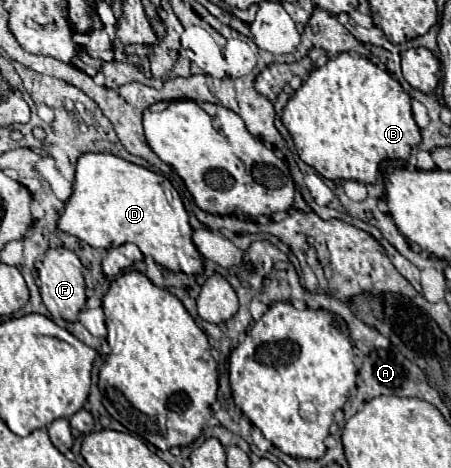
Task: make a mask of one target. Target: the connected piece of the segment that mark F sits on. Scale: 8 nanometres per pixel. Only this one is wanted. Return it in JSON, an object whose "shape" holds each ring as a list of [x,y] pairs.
{"shape":[[[51,247],[45,253],[45,259],[41,261],[38,270],[39,289],[45,307],[53,317],[61,317],[63,321],[77,321],[77,315],[85,305],[85,279],[81,267],[83,265],[79,257],[67,247]]]}

